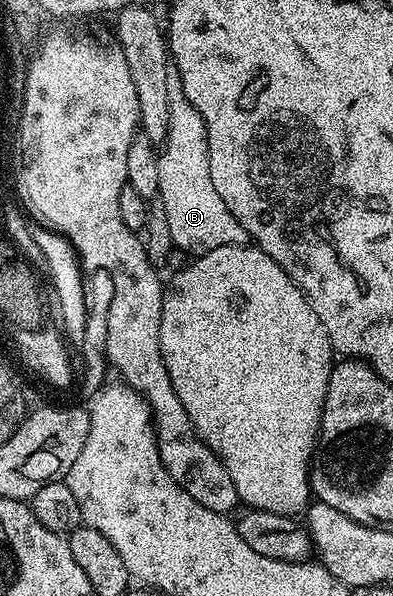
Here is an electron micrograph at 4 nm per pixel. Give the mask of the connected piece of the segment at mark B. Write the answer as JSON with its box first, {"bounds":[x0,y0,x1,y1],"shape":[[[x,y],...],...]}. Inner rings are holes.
{"bounds":[157,73,248,256],"shape":[[[174,73],[169,77],[169,133],[167,134],[167,140],[162,143],[161,150],[159,151],[159,168],[157,173],[161,176],[157,199],[158,202],[163,202],[163,219],[167,222],[167,235],[181,250],[188,251],[188,256],[204,255],[207,251],[212,251],[218,247],[242,247],[248,242],[247,230],[241,225],[241,221],[237,221],[237,217],[233,217],[233,213],[229,213],[225,201],[221,201],[221,193],[217,193],[217,188],[213,185],[213,177],[209,177],[209,149],[207,148],[205,121],[201,117],[201,113],[197,113],[197,109],[185,97],[179,76]]]}

